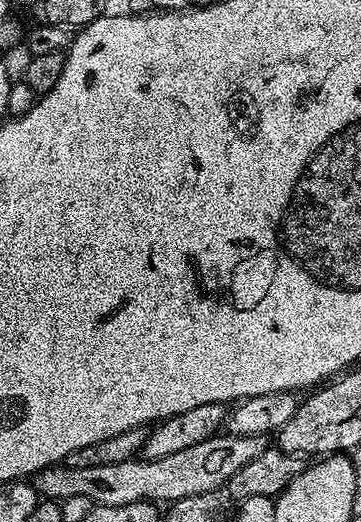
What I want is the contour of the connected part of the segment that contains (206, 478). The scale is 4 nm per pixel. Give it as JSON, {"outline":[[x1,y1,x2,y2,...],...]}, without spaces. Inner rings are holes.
{"outline":[[219,432,200,444,192,444,192,448,184,448,184,452,172,452,172,456,151,462,139,457,120,464,100,464,96,468,72,468,65,464,49,466,33,475,32,485,35,492,46,500,88,496,95,506,123,506,133,502,169,504,188,496,200,496,200,492,223,489,230,478,248,464,248,460,256,460,256,456,267,449,265,437]]}

